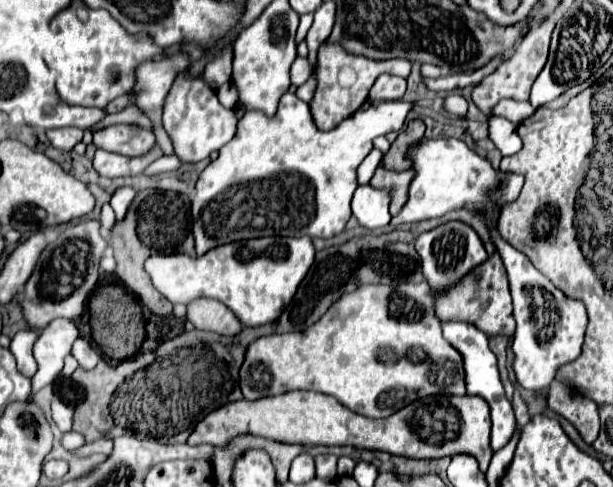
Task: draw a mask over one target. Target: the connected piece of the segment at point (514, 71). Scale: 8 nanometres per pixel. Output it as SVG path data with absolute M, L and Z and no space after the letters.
M548 19L542 21L538 27L532 27L532 29L526 33L524 41L518 45L518 49L514 51L514 55L512 55L510 59L506 59L504 63L500 63L494 73L486 75L486 77L472 89L472 101L476 103L476 107L478 107L484 115L492 117L492 107L494 107L500 99L528 101L530 87L532 87L534 79L538 77L540 69L542 69L544 63L546 63L552 29L554 29L554 23L550 23Z

